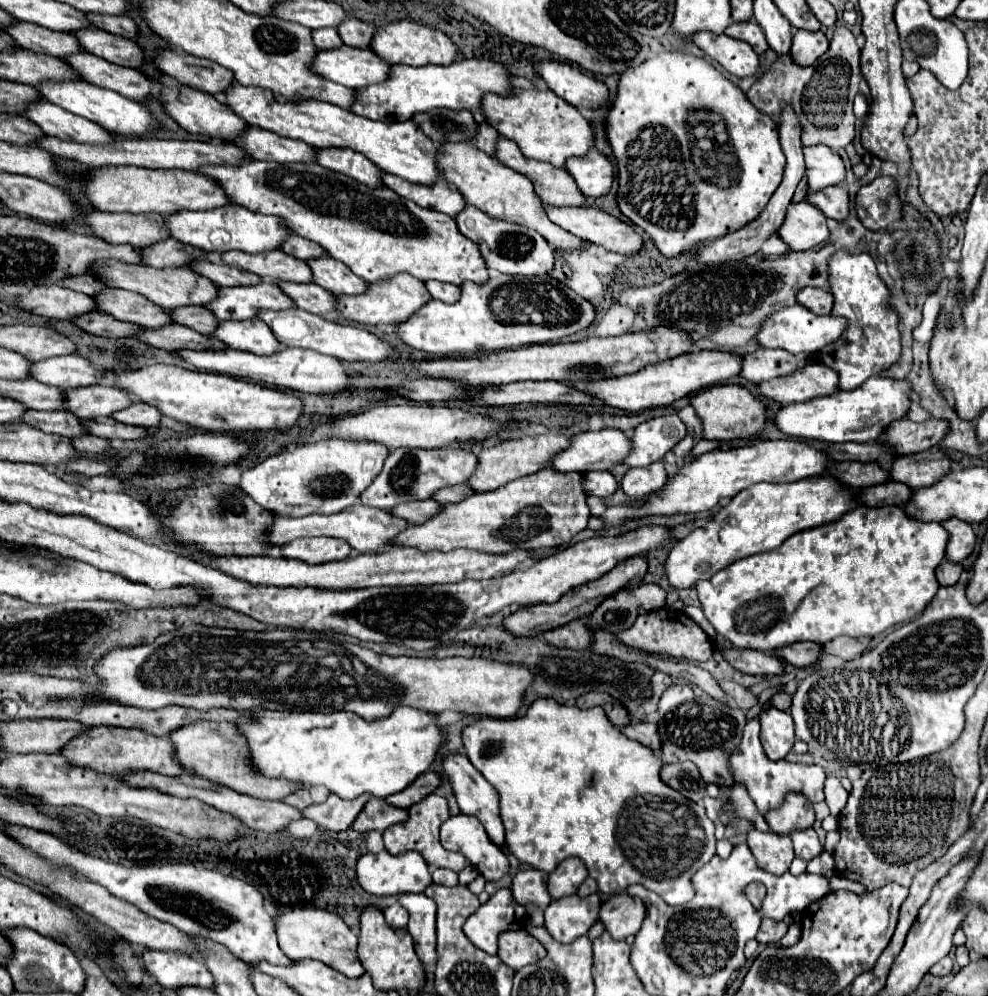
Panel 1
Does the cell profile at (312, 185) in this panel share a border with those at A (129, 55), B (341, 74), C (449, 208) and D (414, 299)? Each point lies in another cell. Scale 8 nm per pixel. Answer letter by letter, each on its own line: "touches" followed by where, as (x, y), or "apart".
A: apart
B: apart
C: touches (419, 204)
D: touches (399, 275)

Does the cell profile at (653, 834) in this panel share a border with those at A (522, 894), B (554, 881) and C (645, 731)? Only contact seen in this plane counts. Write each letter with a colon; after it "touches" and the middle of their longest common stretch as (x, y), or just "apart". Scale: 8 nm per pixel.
A: touches (539, 869)
B: touches (572, 856)
C: touches (636, 740)

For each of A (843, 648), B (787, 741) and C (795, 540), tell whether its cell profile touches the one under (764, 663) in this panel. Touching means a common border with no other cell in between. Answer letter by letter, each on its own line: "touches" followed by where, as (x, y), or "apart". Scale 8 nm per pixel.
A: apart
B: apart
C: touches (754, 649)

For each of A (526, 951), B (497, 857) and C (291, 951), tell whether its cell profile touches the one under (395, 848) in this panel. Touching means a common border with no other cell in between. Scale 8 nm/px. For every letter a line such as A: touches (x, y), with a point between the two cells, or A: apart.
A: apart
B: touches (446, 848)
C: apart

